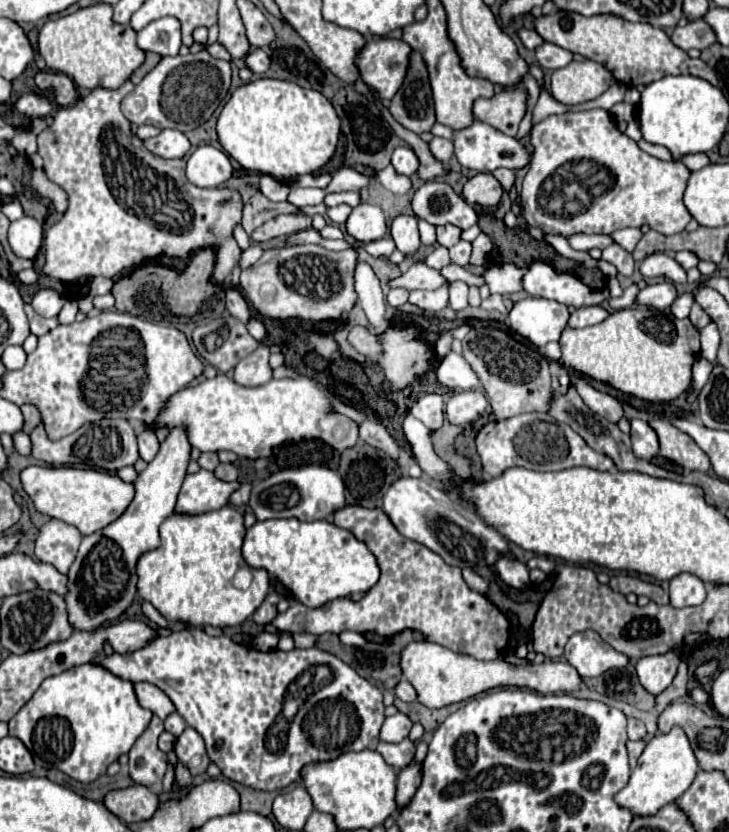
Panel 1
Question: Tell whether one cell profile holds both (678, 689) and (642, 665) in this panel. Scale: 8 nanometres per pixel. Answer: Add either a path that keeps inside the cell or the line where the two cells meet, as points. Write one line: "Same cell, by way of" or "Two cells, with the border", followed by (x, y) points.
Two cells, with the border (656, 696), (660, 695), (671, 685), (683, 659)

